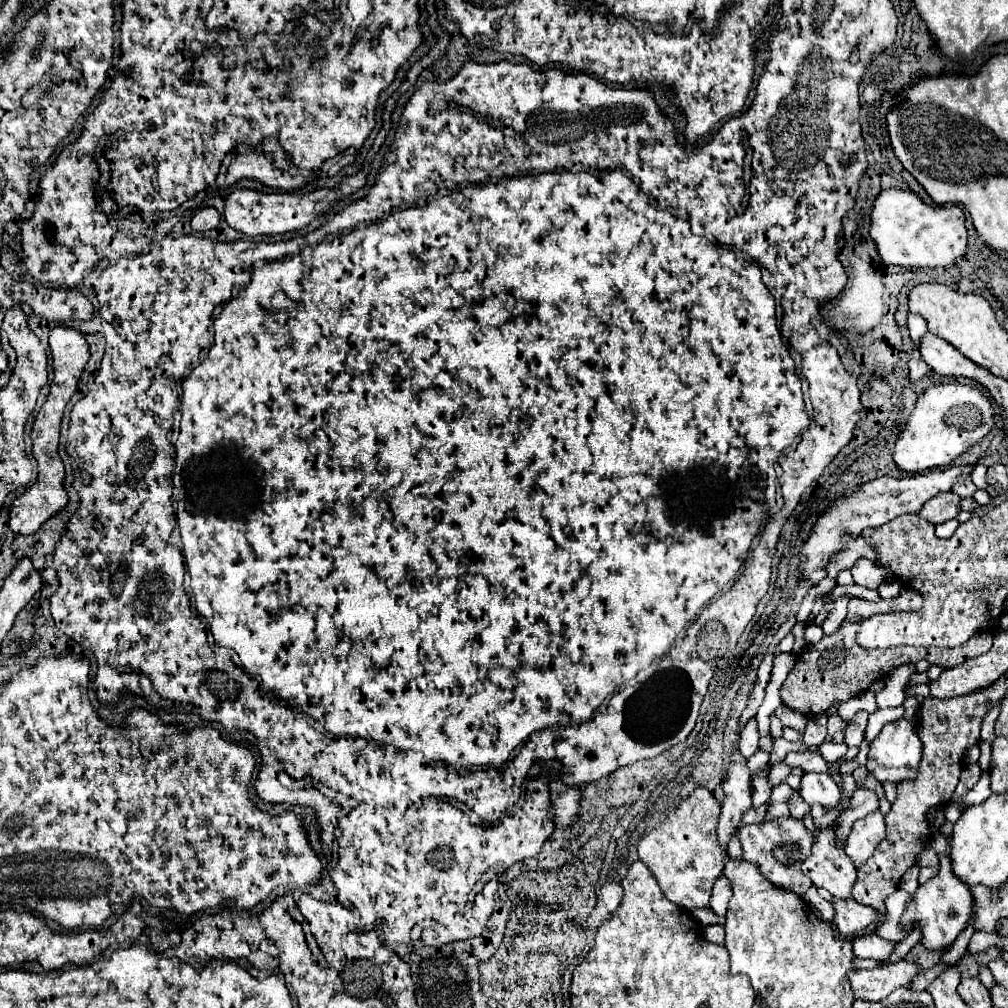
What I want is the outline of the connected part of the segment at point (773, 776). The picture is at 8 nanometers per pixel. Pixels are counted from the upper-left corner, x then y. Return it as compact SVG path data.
M777 763L777 765L773 765L771 771L769 771L769 785L775 787L775 785L783 783L783 781L789 777L789 773L791 773L791 767L787 767L785 763Z

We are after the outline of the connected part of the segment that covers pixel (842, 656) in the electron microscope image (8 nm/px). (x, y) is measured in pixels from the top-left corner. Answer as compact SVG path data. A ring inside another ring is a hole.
M901 587L901 593L897 597L879 599L875 603L869 603L869 601L853 597L845 621L841 623L841 627L831 637L827 637L827 643L825 643L825 637L823 637L817 645L811 645L811 647L803 649L797 655L797 663L795 663L793 671L789 673L789 677L781 685L783 704L811 718L813 715L825 713L827 707L835 699L847 701L847 699L855 697L857 693L867 691L871 687L871 683L883 679L887 673L891 673L891 669L895 669L895 667L899 667L903 663L917 663L919 659L927 659L931 665L941 665L941 667L949 669L949 667L961 665L967 659L973 659L973 657L977 657L977 655L981 655L981 653L991 649L993 633L979 633L979 637L971 637L971 641L967 641L967 645L959 645L959 649L935 649L935 647L931 647L931 649L923 649L923 647L863 649L855 641L855 633L857 633L859 623L863 619L886 612L919 611L921 605L923 605L923 595L915 593L913 589L907 589L907 587Z

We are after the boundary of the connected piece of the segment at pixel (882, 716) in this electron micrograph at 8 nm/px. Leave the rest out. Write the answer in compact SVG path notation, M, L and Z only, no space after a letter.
M891 707L891 709L877 709L871 717L869 717L869 723L867 723L867 729L865 729L865 741L873 741L875 735L879 735L879 731L891 723L891 721L897 721L903 717L903 707Z

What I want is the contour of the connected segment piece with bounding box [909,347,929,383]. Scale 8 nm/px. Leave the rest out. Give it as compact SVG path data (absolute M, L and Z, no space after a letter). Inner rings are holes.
M915 347L915 351L913 351L913 357L911 357L911 361L909 361L909 379L915 383L915 381L919 381L923 375L927 375L929 373L929 367L927 367L927 363L921 359L921 355L919 355L919 351L917 351L917 347Z

